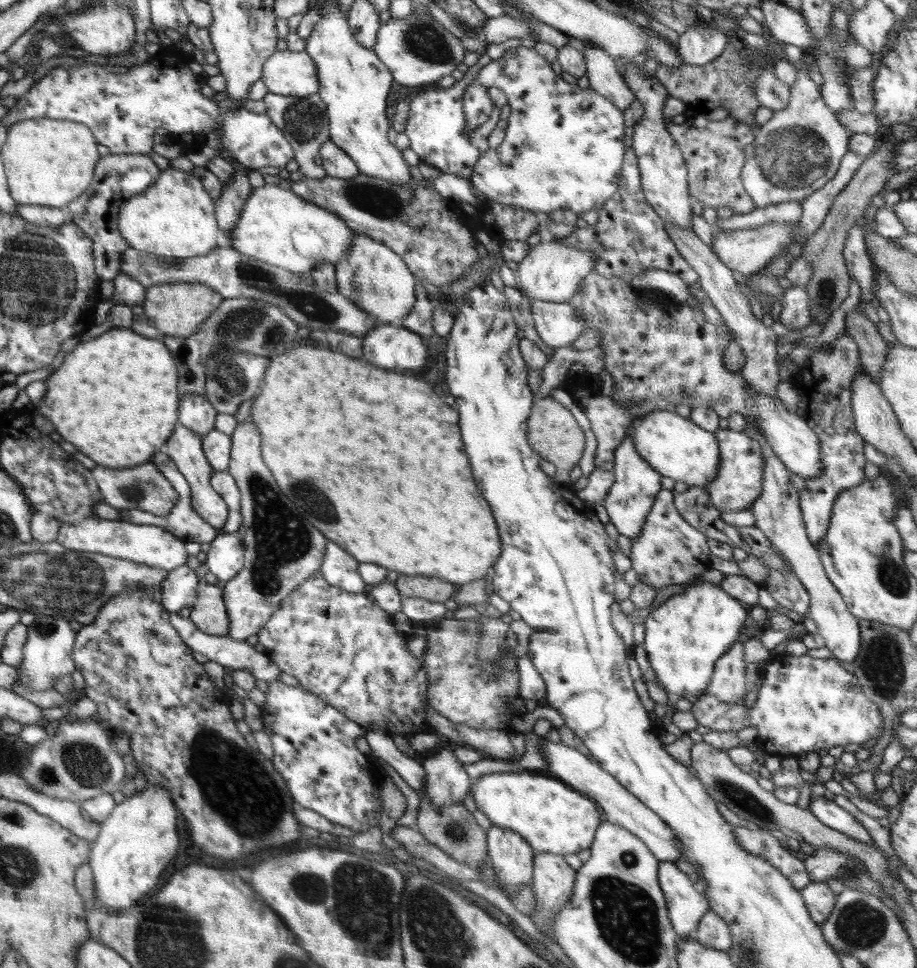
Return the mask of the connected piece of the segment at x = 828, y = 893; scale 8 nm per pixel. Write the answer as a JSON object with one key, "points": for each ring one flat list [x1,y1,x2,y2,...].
{"points":[[813,881,799,891,810,918,819,924,823,923,836,904,837,894,834,894,825,882]]}

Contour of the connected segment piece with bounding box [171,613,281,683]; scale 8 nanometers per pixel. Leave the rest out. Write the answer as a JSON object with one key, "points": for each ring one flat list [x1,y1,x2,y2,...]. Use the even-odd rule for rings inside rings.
{"points":[[180,613,171,614,172,625,177,629,178,634,181,636,184,644,189,645,196,652,201,652,208,660,216,662,222,667,229,667,235,670,246,670,254,679,262,680,266,683,276,681,280,677,281,670,264,654,259,652,244,640,234,640,226,635,211,635,202,632,189,618,184,618]]}

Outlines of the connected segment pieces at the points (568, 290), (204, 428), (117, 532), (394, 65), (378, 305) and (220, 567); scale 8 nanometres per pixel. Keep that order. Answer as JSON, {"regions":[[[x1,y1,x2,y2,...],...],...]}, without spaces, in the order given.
{"regions":[[[554,238,549,242,541,242,532,246,530,253,518,264,520,282,517,283,521,286,519,290,527,300,566,303,578,294,579,284,590,271,593,271,594,264,594,253,582,253,578,249,572,249,565,242,561,242,561,239]],[[187,394,182,398,180,422,203,437,215,429,214,423,218,413,205,395]],[[99,519,83,520,78,524,62,524,54,541,70,550,99,552,114,558,123,558,168,570,186,565,189,556,184,547,185,543,182,543,177,536,165,528,155,525,133,524,130,520]],[[411,12,406,18,391,18,377,32,373,51,385,63,398,84,422,86,437,83,440,78,450,76,452,70,464,60,464,48,460,39,452,36,442,23,430,14]],[[364,233,354,236,352,248,346,253,345,259,335,266,335,281,337,292,358,308,375,316,379,325,399,324,413,310,417,300,418,280,410,272,401,254]],[[238,531,218,535,210,543,207,559,207,570,218,580,232,580,244,564,244,545]]]}

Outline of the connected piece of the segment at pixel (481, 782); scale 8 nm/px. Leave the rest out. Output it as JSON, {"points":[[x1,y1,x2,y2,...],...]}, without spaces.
{"points":[[522,771,486,774,471,783,469,792,474,798,476,807,486,815,491,824,517,832,528,841,535,853,551,852,556,855,567,855,586,850,593,843,596,829,602,822,602,812,590,797,575,791,548,773]]}

